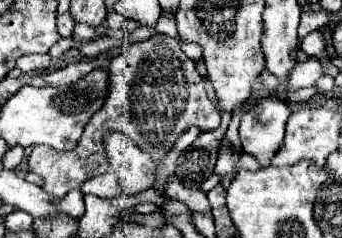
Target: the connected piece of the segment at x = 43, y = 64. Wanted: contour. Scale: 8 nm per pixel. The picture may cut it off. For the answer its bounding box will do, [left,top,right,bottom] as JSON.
[16,54,50,74]

